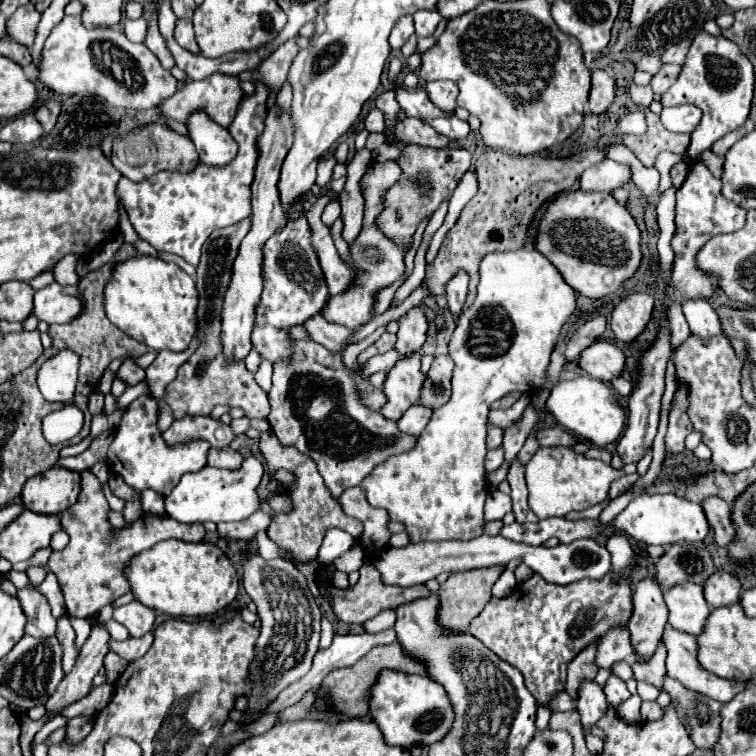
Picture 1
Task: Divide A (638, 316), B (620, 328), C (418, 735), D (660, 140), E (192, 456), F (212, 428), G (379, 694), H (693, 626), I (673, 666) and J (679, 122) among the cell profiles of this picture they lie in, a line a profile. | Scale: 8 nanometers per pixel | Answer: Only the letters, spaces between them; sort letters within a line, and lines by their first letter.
A B
C G
D
E
F
H
I
J

